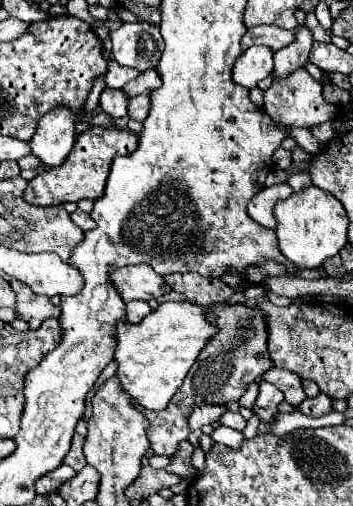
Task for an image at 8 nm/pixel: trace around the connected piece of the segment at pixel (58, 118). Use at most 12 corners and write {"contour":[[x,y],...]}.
{"contour":[[62,106],[44,114],[32,154],[48,168],[72,150],[74,116]]}

